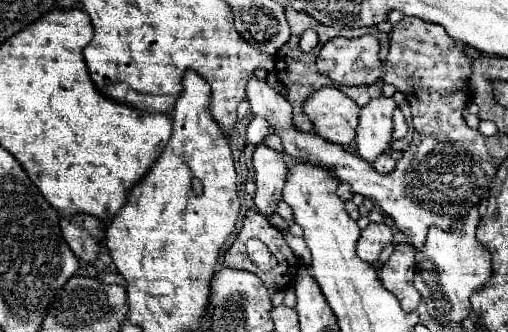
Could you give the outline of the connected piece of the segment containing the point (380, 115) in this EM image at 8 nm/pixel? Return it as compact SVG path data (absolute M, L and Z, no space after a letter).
M377 97L377 99L371 99L359 115L355 143L357 143L359 155L367 163L373 163L377 155L383 153L391 143L393 109L395 109L393 99Z

